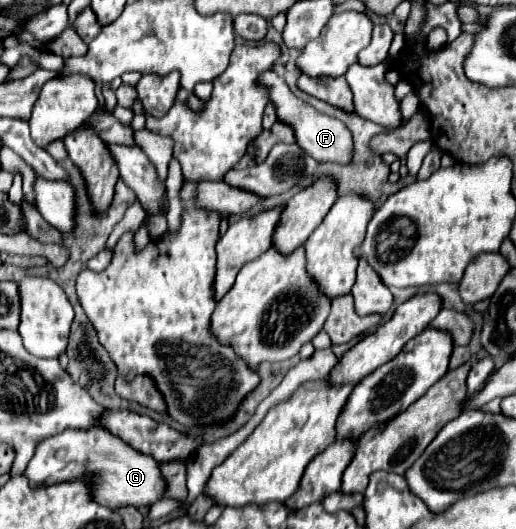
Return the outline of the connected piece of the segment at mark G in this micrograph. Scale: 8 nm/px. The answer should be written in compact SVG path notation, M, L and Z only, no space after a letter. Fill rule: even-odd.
M67 428L59 436L43 440L37 446L35 456L31 458L25 476L29 478L31 486L41 486L75 480L83 472L93 474L95 500L109 508L121 506L149 508L151 504L161 500L167 492L167 482L163 482L159 462L143 452L135 452L135 448L123 444L119 436L111 436L111 432L105 432L105 428L89 428L89 430Z

